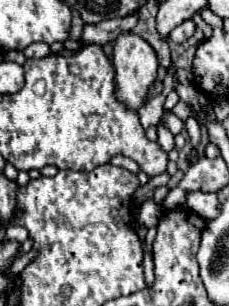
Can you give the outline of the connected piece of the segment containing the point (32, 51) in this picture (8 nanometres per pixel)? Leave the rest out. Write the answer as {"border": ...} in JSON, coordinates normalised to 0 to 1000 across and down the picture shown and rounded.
{"border":[[[140,141],[140,147],[122,147],[114,160],[105,160],[105,180],[122,186],[122,193],[183,193],[183,186],[201,186],[218,173],[218,154],[201,147],[201,141]]]}

